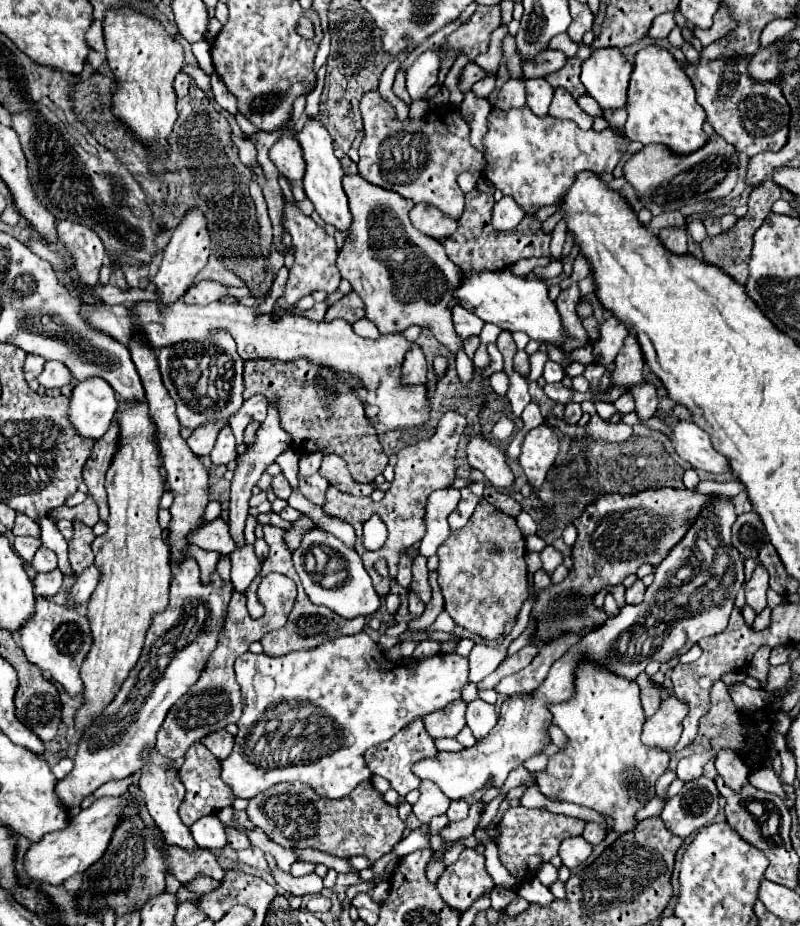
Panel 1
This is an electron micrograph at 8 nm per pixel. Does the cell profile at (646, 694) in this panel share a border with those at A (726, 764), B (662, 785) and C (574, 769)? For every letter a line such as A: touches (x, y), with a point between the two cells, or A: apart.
A: apart
B: apart
C: touches (640, 699)

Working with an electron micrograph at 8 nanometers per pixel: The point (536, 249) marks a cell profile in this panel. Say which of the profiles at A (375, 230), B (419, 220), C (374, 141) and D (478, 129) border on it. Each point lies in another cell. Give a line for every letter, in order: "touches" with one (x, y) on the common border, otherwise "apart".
A: touches (449, 258)
B: touches (452, 233)
C: touches (464, 207)
D: apart

